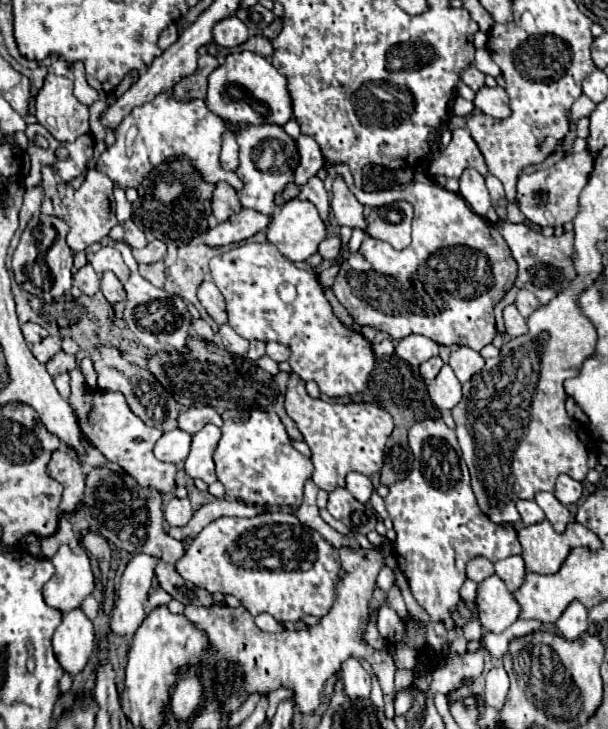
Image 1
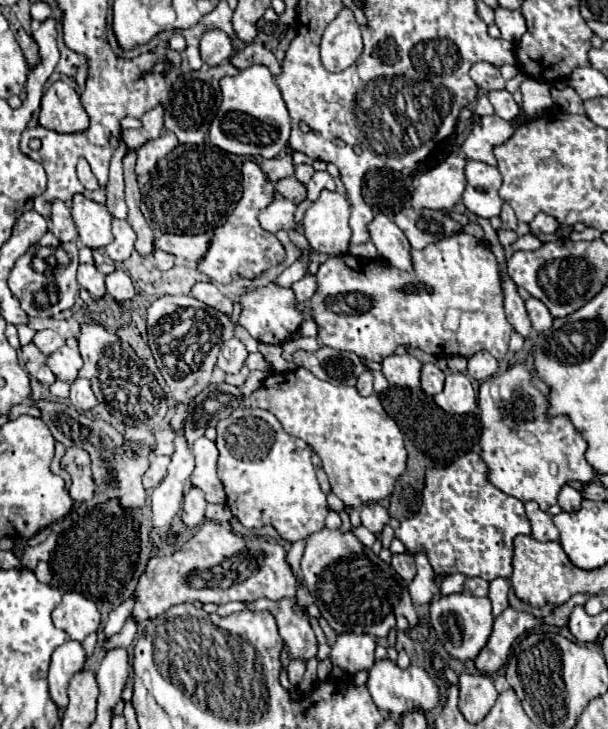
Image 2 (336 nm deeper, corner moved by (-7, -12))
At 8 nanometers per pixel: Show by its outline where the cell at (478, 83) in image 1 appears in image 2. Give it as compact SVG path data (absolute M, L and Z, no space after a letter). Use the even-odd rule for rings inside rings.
M477 62L477 64L471 66L469 76L471 76L473 82L475 82L481 90L485 90L485 92L491 92L491 90L503 90L503 88L505 88L505 80L503 80L499 68L493 66L493 64Z

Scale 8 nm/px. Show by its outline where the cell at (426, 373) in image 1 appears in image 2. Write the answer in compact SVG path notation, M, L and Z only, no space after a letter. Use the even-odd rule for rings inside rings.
M423 364L421 368L421 390L427 396L435 396L443 390L443 372L437 364Z

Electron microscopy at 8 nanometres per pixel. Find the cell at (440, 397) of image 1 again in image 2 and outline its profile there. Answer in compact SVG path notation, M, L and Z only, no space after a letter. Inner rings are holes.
M447 374L445 388L435 396L435 404L447 414L471 414L477 408L477 392L465 374Z

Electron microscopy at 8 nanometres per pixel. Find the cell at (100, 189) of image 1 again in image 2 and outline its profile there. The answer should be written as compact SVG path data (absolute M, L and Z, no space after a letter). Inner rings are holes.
M83 194L73 196L73 208L71 208L79 240L89 248L103 248L111 242L111 220L105 204L93 202L85 198Z

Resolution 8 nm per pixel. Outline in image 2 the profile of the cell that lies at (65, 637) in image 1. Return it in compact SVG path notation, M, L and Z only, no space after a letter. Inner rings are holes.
M67 640L53 652L51 666L49 666L49 692L53 702L61 710L65 710L69 704L67 698L69 682L75 676L75 672L83 670L83 666L85 666L85 650L81 642Z

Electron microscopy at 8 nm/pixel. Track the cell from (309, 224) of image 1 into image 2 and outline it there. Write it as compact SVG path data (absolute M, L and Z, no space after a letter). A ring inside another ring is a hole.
M323 190L303 218L303 234L313 250L325 256L341 256L347 252L351 228L351 206L339 192Z

